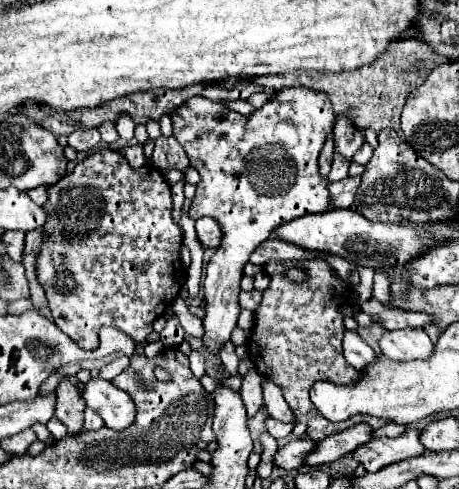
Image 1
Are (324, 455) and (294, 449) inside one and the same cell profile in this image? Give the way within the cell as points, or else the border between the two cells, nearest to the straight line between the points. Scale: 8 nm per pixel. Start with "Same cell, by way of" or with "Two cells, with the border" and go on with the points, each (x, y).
Two cells, with the border (304, 465), (305, 460), (310, 455), (312, 455), (314, 451), (316, 451), (318, 443)

